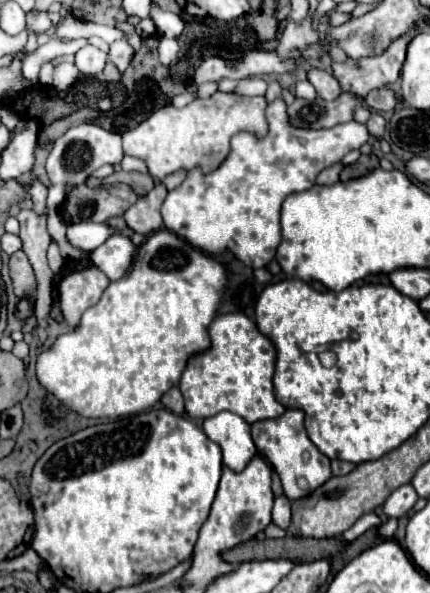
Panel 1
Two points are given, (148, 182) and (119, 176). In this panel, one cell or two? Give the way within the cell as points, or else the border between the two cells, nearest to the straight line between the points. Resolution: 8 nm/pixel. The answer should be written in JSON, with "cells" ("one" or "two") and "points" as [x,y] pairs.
{"cells":"one","points":[[134,178]]}

